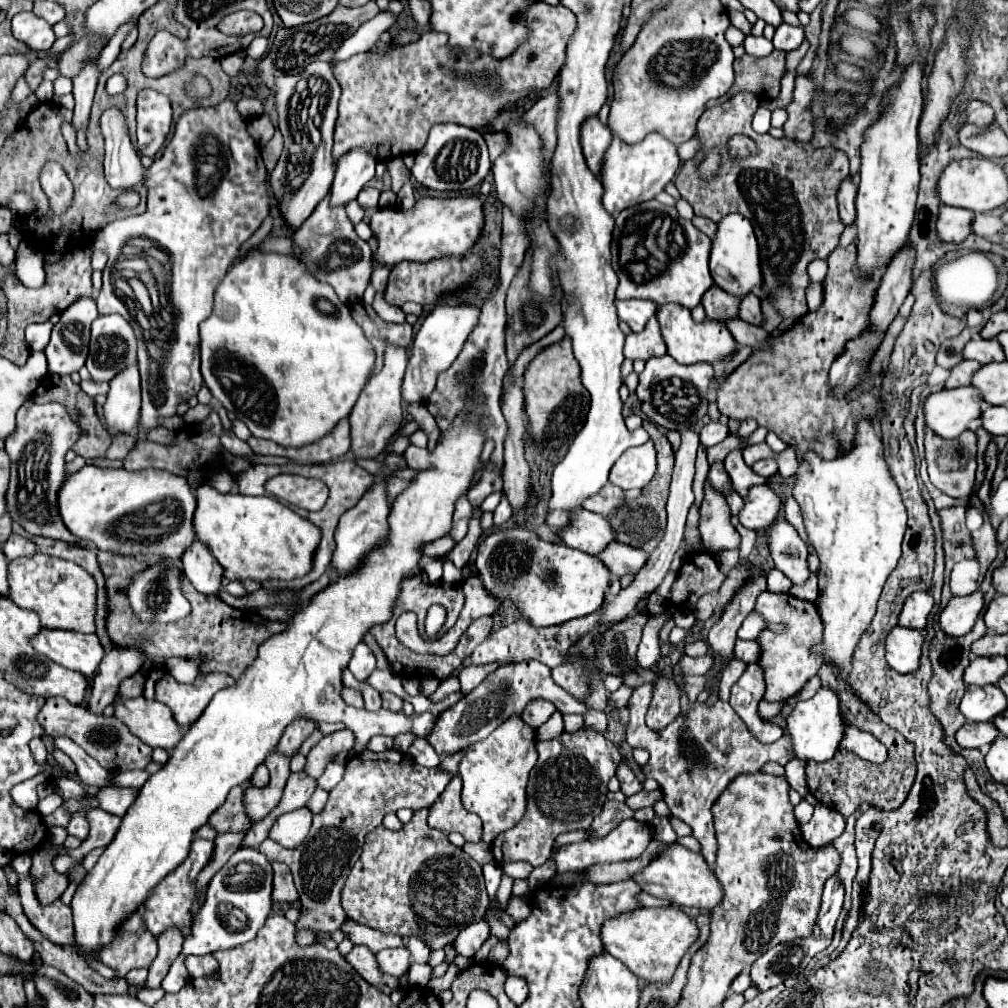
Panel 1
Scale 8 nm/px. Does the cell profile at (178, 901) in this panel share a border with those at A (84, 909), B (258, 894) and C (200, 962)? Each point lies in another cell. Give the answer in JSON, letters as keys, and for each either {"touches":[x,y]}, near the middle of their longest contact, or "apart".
{"A":{"touches":[168,874]},"B":{"touches":[190,927]},"C":"apart"}

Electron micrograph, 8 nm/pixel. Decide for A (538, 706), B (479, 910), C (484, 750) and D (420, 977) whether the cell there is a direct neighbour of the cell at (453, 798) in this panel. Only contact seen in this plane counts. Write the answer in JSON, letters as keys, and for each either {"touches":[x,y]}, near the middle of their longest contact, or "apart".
{"A":"apart","B":{"touches":[430,826]},"C":{"touches":[469,810]},"D":"apart"}

